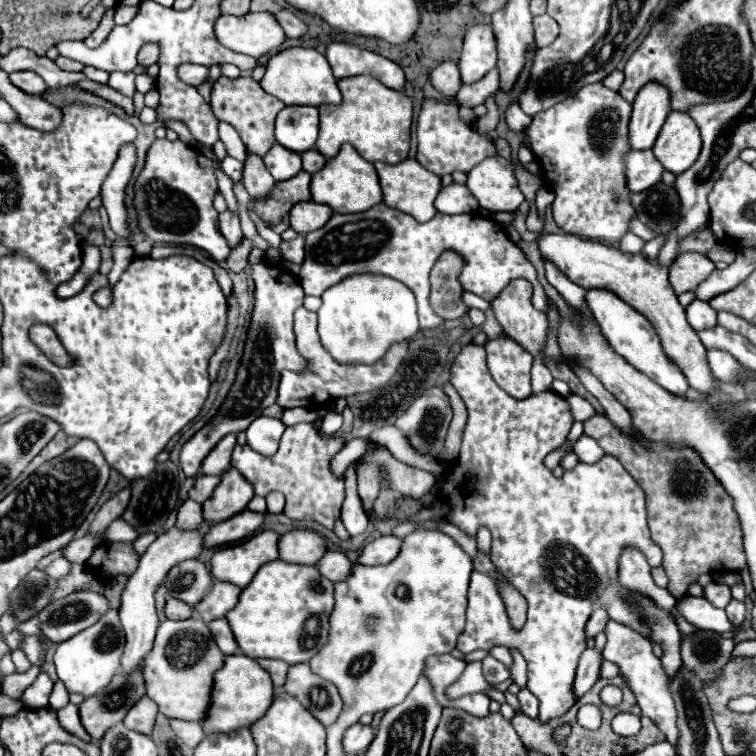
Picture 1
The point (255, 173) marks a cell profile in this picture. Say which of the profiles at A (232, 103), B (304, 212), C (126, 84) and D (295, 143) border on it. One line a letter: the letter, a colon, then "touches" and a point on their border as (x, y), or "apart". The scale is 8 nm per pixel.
A: touches (255, 153)
B: apart
C: apart
D: apart

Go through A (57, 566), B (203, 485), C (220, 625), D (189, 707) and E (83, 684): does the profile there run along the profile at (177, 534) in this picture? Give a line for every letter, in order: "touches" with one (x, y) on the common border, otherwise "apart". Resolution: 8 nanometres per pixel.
A: apart
B: apart
C: apart
D: touches (152, 646)
E: touches (125, 639)

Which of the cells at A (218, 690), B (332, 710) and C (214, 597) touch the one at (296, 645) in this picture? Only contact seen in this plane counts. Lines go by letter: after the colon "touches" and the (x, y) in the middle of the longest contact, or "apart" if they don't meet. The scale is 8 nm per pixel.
A: touches (246, 655)
B: touches (299, 662)
C: touches (234, 605)

